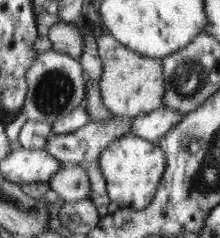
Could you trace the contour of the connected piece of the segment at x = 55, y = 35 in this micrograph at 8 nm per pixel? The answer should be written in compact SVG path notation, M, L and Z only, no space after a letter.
M57 22L48 30L48 38L53 46L51 50L65 53L75 59L80 59L83 54L84 33L78 23Z

